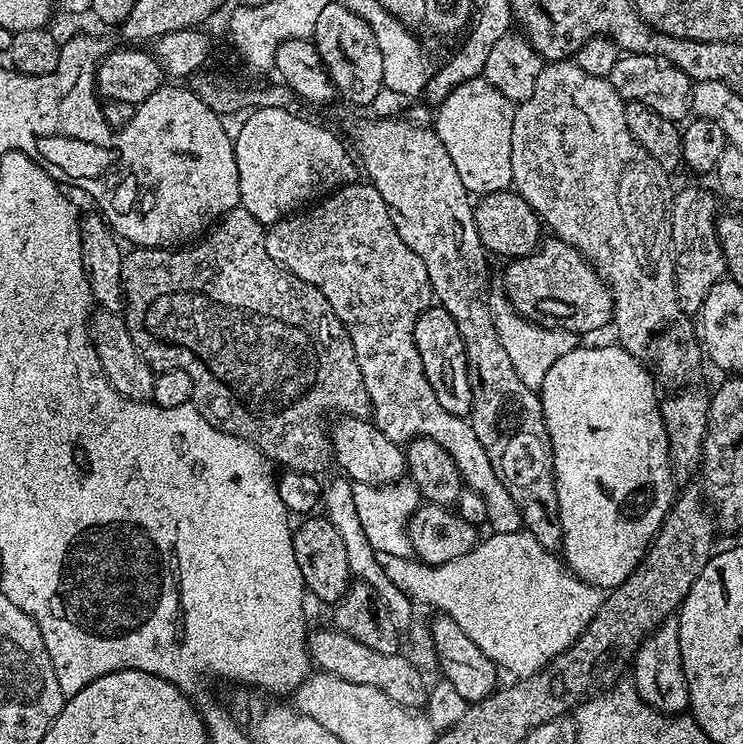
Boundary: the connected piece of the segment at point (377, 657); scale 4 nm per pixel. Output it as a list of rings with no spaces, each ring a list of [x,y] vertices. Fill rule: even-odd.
[[[320,628],[313,636],[311,633],[307,637],[311,663],[319,671],[344,678],[346,682],[362,682],[362,686],[374,686],[404,708],[416,710],[421,707],[420,703],[428,700],[421,677],[408,661],[407,655],[378,654],[378,650],[370,650],[370,646],[362,646],[362,642],[354,642],[354,638],[350,638],[345,632],[329,628]]]

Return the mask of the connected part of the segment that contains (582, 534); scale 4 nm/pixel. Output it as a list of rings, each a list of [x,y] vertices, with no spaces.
[[[611,343],[600,344],[597,348],[578,346],[570,350],[570,354],[562,354],[562,358],[552,361],[550,370],[546,370],[546,378],[538,386],[544,421],[552,443],[552,475],[556,478],[556,497],[562,532],[559,551],[562,553],[562,560],[567,571],[577,576],[579,580],[593,584],[597,590],[611,590],[622,582],[626,582],[626,578],[630,578],[630,574],[639,566],[640,560],[647,552],[648,545],[656,537],[656,531],[664,521],[668,509],[672,507],[672,501],[678,492],[678,488],[675,488],[677,485],[674,483],[672,467],[668,461],[668,439],[666,438],[666,426],[662,422],[660,413],[660,400],[658,395],[656,396],[655,386],[652,385],[653,373],[637,357],[625,352],[619,343]]]

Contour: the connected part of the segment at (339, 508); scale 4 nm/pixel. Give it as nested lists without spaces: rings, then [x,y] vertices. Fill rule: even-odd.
[[[348,480],[342,482],[334,482],[329,487],[325,487],[322,494],[322,508],[330,523],[338,530],[338,534],[342,535],[342,540],[346,545],[347,558],[350,560],[350,566],[355,570],[361,579],[378,595],[379,601],[386,606],[387,613],[390,614],[390,622],[398,632],[405,632],[412,622],[413,601],[409,599],[404,592],[398,590],[398,586],[388,579],[383,573],[382,566],[378,565],[376,560],[376,552],[368,542],[366,534],[358,520],[356,513],[356,505],[354,505],[353,483]]]

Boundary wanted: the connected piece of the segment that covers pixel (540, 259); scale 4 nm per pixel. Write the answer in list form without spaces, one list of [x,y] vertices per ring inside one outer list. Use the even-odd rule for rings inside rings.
[[[545,239],[530,254],[509,259],[502,295],[531,324],[583,334],[612,324],[612,291],[584,255],[565,240]]]

